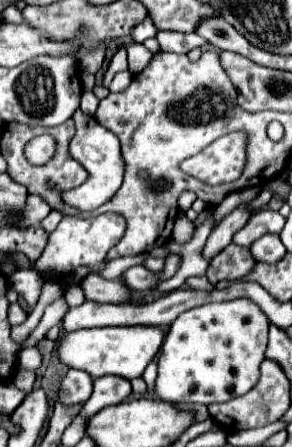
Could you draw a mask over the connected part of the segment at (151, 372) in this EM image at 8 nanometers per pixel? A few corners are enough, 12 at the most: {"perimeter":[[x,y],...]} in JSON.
{"perimeter":[[151,362],[143,380],[147,384],[147,392],[154,395],[155,380],[157,378],[157,364]]}

